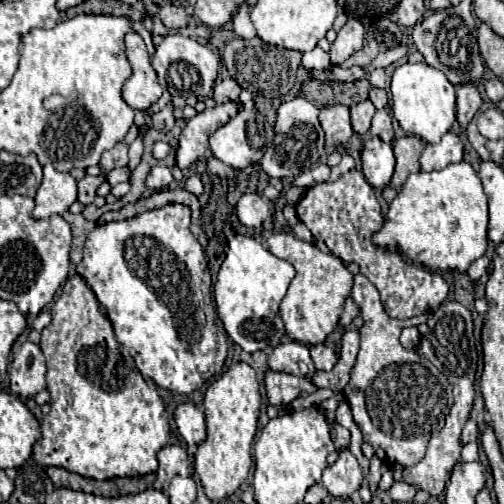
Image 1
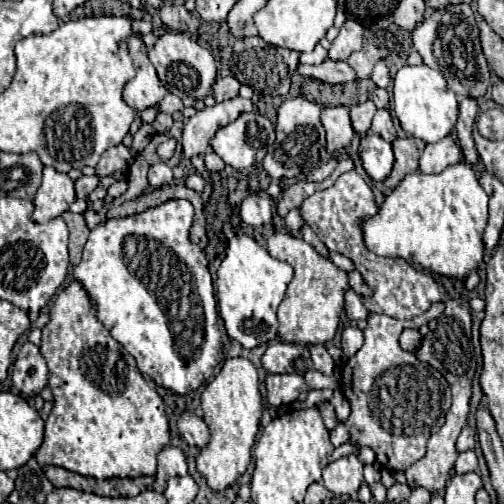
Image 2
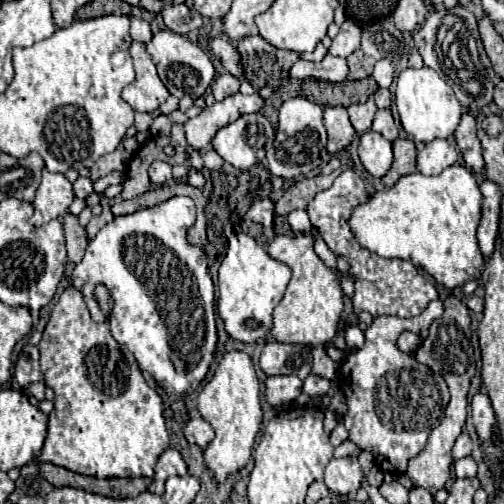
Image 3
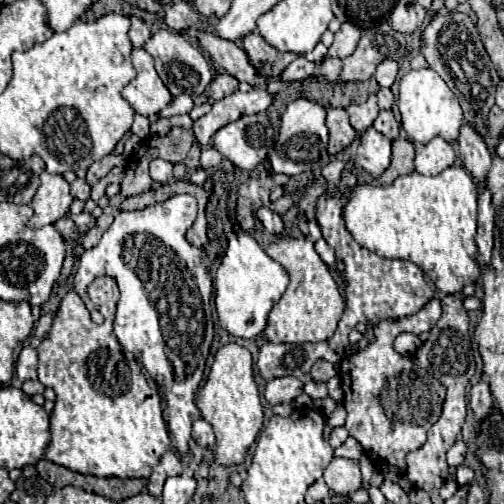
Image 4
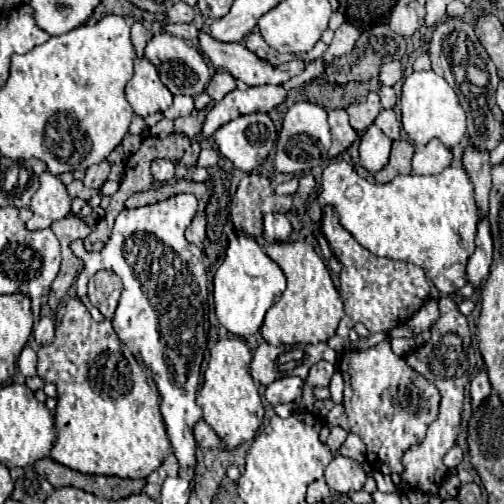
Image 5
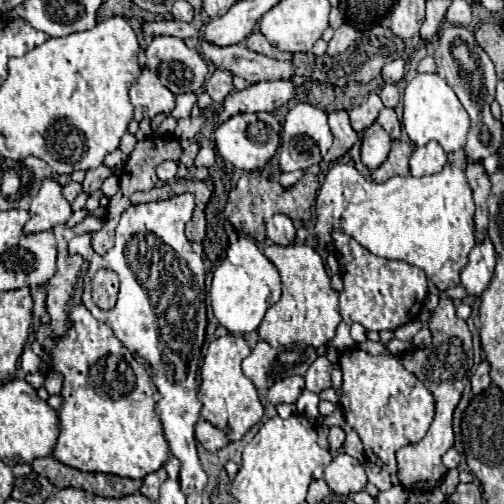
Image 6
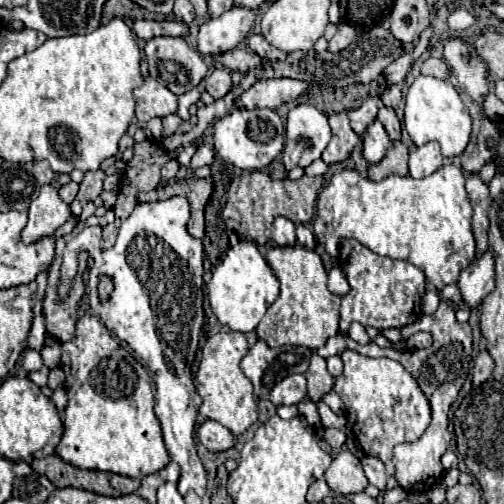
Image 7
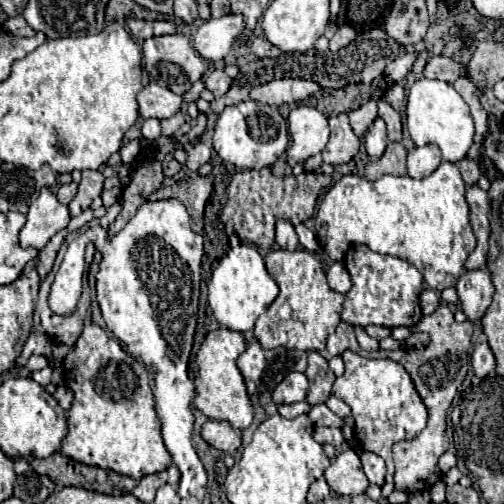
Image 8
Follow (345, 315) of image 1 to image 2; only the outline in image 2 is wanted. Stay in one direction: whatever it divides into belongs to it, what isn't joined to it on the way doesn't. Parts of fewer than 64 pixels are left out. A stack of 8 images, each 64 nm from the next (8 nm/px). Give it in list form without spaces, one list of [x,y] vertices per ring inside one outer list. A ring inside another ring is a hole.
[[[348,290],[346,292],[346,296],[344,296],[344,310],[346,310],[346,318],[348,320],[366,320],[366,316],[368,316],[368,310],[366,310],[366,306],[362,304],[362,300],[360,300],[360,296],[356,296],[352,290]]]

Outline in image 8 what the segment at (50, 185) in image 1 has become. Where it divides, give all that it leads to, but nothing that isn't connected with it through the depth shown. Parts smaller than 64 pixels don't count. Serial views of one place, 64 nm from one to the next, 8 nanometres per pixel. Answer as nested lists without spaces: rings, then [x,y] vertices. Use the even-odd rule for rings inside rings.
[[[42,188],[40,196],[30,204],[26,224],[20,230],[20,244],[24,248],[44,248],[48,240],[70,222],[68,206],[60,204],[50,188]]]

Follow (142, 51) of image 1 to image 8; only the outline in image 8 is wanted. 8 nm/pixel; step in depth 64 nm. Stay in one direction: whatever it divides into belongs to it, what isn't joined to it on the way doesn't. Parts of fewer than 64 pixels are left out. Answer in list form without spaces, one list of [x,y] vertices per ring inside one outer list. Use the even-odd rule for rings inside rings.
[[[150,82],[138,92],[138,114],[142,118],[158,118],[158,120],[170,118],[176,112],[180,112],[180,104],[182,96],[154,82]]]

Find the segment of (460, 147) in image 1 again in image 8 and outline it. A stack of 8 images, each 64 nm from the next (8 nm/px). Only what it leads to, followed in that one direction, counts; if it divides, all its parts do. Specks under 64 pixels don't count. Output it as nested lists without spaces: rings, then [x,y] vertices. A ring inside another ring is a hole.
[[[428,144],[408,152],[408,176],[412,178],[430,176],[440,164],[442,164],[442,156],[436,144]]]

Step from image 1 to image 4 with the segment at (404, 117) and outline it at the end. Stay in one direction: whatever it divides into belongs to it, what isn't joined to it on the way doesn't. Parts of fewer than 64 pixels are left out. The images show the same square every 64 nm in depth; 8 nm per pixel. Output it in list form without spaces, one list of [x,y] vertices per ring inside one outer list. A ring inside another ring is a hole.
[[[432,68],[410,70],[408,74],[400,78],[398,108],[402,114],[402,128],[406,130],[408,138],[420,144],[428,144],[434,136],[442,136],[444,140],[454,142],[464,120],[454,92],[446,86],[446,82]]]

